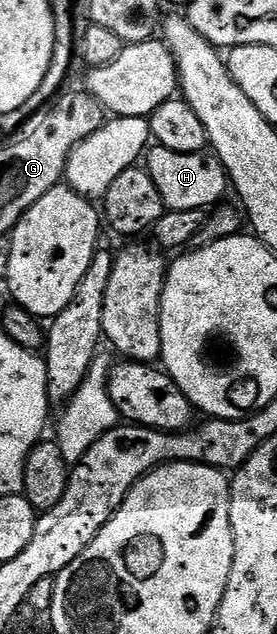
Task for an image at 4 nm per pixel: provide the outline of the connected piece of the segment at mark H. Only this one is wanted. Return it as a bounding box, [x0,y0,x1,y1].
[143,144,230,211]

